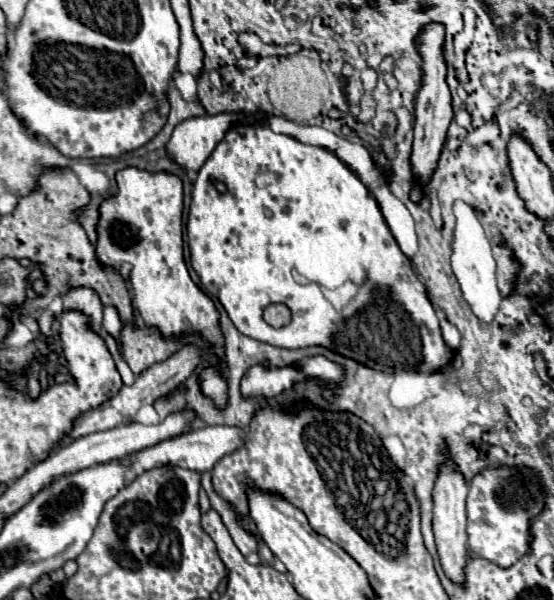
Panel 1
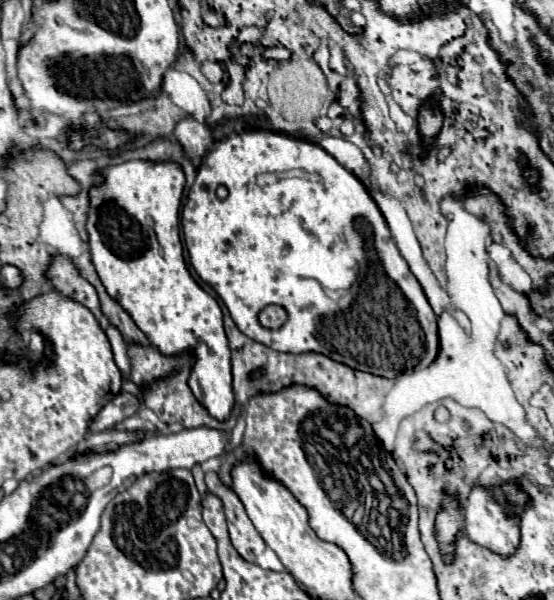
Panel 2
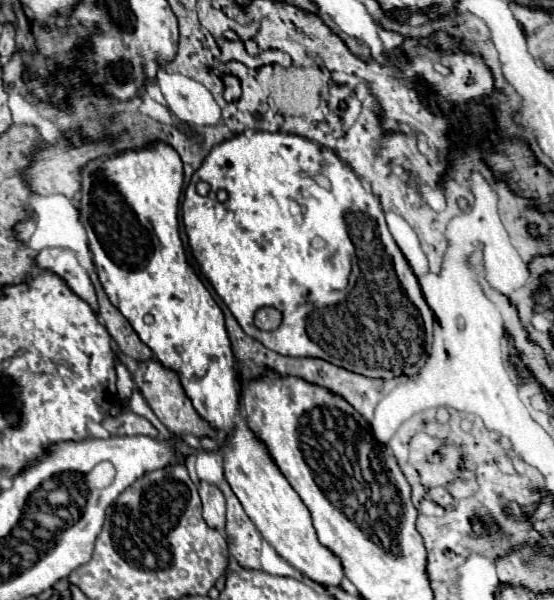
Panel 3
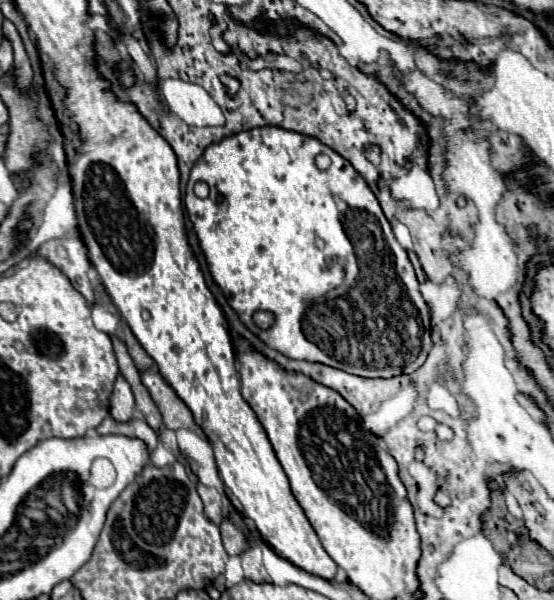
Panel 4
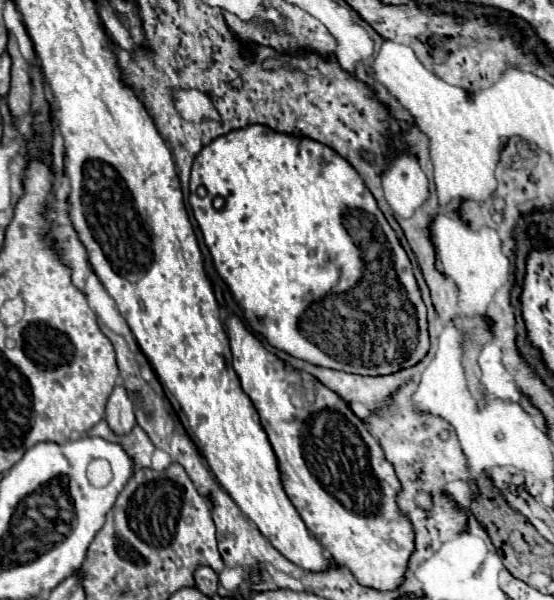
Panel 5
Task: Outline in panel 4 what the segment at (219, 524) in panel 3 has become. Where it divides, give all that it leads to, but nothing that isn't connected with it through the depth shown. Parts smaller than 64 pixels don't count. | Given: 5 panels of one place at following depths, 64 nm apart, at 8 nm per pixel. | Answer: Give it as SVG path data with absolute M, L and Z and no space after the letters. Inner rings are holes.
M198 484L198 494L200 494L202 502L204 502L206 516L214 524L220 524L220 520L222 520L222 498L224 498L224 494L220 494L216 488L208 488L204 484Z

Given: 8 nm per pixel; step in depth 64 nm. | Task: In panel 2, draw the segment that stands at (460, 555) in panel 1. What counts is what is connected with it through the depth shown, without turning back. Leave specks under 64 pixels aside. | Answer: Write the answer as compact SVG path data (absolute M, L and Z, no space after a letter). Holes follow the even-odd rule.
M452 498L444 500L444 510L436 518L436 536L440 542L440 548L444 552L444 558L452 560L452 542L454 534L462 528L462 514L456 510L456 502Z

